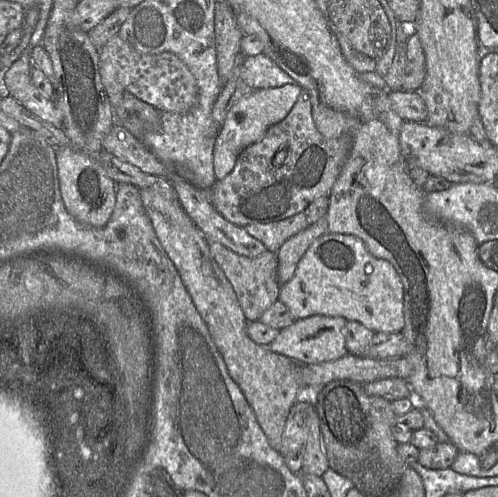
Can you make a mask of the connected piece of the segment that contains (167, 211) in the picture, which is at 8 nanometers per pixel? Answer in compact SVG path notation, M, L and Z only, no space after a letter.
M159 178L153 185L138 189L156 235L206 323L229 375L253 409L269 444L279 452L290 409L304 395L296 381L296 366L305 363L272 352L269 345L257 344L249 338L248 321L231 283L213 258L206 237L182 208L169 181Z

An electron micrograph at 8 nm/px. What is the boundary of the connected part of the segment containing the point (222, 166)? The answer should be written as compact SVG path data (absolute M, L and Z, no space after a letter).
M294 84L263 88L248 92L227 113L219 129L213 149L213 166L216 180L222 180L234 168L239 154L259 141L274 124L282 121L296 103L302 88Z

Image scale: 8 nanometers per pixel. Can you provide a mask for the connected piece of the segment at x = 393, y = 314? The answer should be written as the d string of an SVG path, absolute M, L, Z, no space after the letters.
M328 233L314 240L298 263L293 277L288 282L281 285L278 299L287 306L296 320L314 315L339 316L345 318L346 320L358 321L375 333L398 333L402 332L405 326L403 284L396 269L387 260L374 257L368 251L365 243L361 239L349 234Z

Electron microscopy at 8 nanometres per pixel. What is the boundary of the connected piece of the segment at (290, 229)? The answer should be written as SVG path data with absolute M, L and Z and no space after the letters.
M302 211L283 220L251 223L244 228L248 234L262 242L267 251L276 253L288 239L309 226L306 212Z

